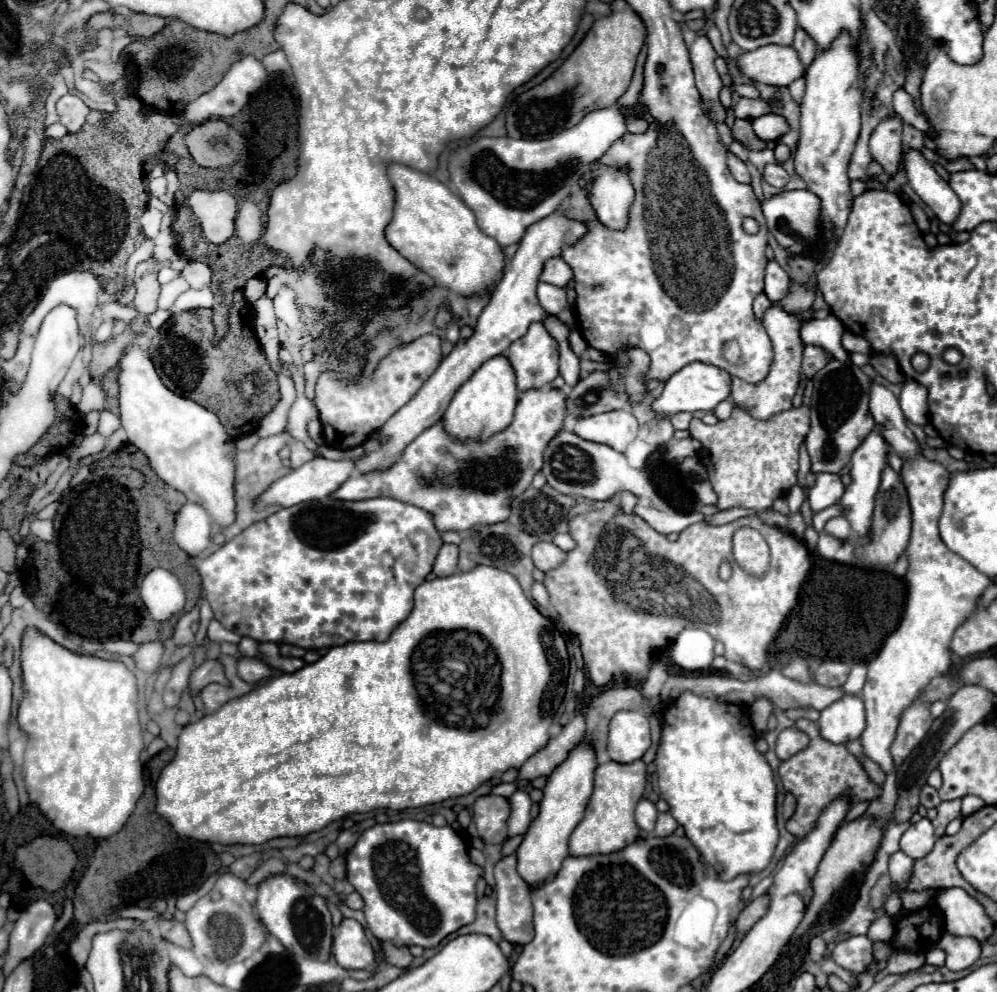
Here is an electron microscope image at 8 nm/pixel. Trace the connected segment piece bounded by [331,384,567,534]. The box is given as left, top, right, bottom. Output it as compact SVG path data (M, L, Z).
M549 384L523 392L513 422L487 440L469 438L461 442L451 436L443 428L443 420L439 420L419 434L387 472L355 476L355 482L341 484L331 498L369 500L389 496L429 512L441 534L467 532L477 524L503 522L511 514L511 502L531 486L533 476L543 468L543 452L563 430L565 416L567 396Z

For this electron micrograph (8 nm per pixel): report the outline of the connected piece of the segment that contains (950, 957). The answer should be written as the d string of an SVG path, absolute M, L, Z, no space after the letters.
M943 932L937 948L945 950L947 968L951 972L961 972L961 970L971 968L977 962L979 954L981 954L981 944L977 940L957 938L957 936L951 936L947 932Z

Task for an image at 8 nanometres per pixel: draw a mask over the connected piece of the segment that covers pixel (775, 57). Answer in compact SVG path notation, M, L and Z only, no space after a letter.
M769 44L753 52L745 52L737 58L739 70L755 82L771 86L789 86L793 80L805 74L805 64L793 46Z

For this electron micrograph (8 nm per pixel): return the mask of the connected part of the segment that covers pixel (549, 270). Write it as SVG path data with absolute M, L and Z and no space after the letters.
M551 258L551 260L547 260L545 270L543 270L543 274L541 274L541 280L543 280L543 282L553 284L553 286L559 286L559 288L565 288L571 278L573 278L573 272L571 272L571 268L565 264L563 258Z

